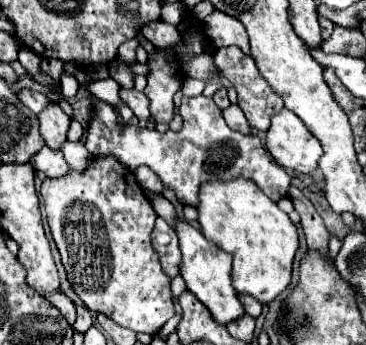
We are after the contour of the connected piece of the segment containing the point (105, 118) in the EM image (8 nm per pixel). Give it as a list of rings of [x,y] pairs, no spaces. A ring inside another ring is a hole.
[[[183,97],[179,114],[183,118],[183,124],[178,132],[172,130],[158,132],[138,126],[118,128],[112,106],[100,102],[94,106],[94,118],[88,126],[86,148],[92,156],[114,156],[130,170],[136,170],[142,164],[152,168],[162,180],[164,188],[174,190],[178,200],[186,206],[198,206],[200,184],[212,180],[224,182],[240,176],[256,182],[258,188],[274,202],[288,196],[290,188],[288,172],[272,160],[268,150],[264,150],[264,146],[260,144],[258,136],[254,138],[228,128],[228,124],[222,118],[222,110],[214,104],[212,98]],[[206,152],[208,152],[208,170],[206,170]]]

